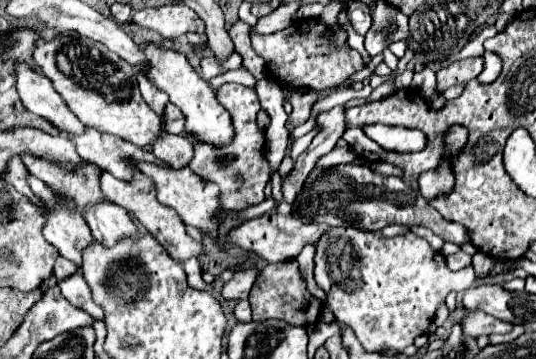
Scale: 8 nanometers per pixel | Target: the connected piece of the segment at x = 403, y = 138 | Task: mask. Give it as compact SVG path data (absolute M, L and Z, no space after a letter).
M368 125L366 135L388 151L422 151L426 145L426 135L414 129Z

